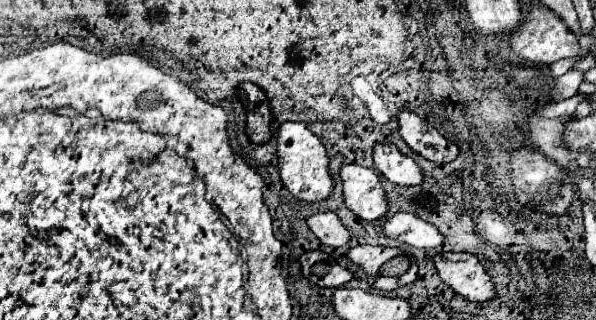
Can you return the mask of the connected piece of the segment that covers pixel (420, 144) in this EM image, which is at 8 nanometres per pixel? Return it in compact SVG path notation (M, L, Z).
M399 112L397 122L399 122L399 136L413 152L421 154L423 158L435 164L445 164L457 158L459 154L457 146L445 140L427 120L419 118L413 112Z

